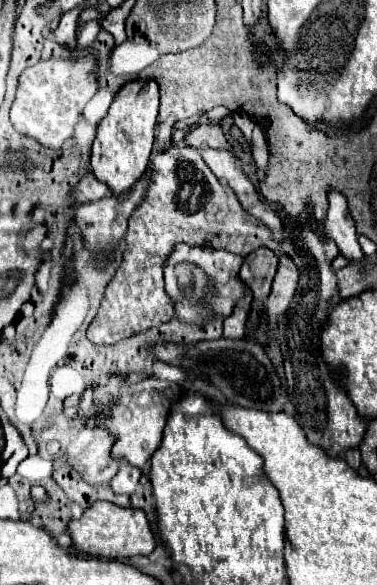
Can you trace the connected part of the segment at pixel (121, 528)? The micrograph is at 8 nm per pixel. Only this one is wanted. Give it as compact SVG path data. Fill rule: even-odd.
M96 501L82 513L80 519L72 519L68 523L68 533L76 553L96 559L128 559L134 555L150 555L156 545L144 511L124 509L106 501Z

